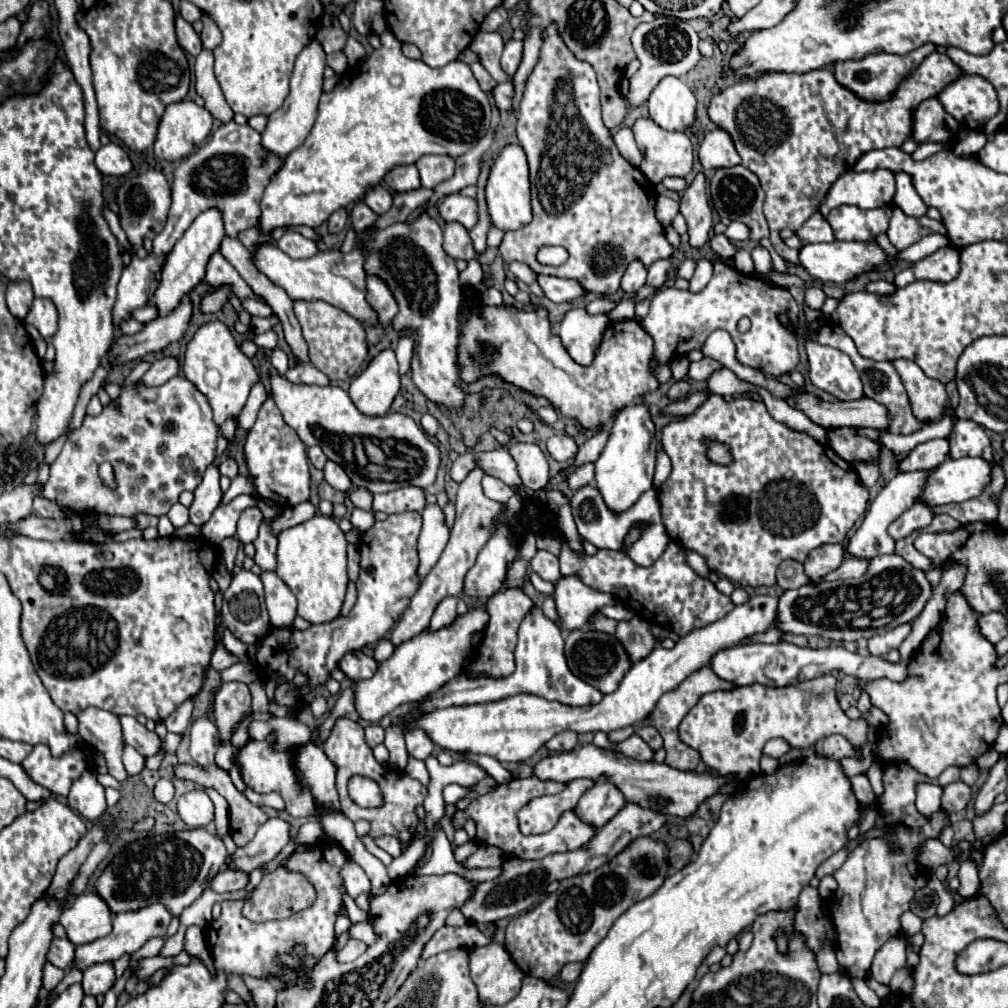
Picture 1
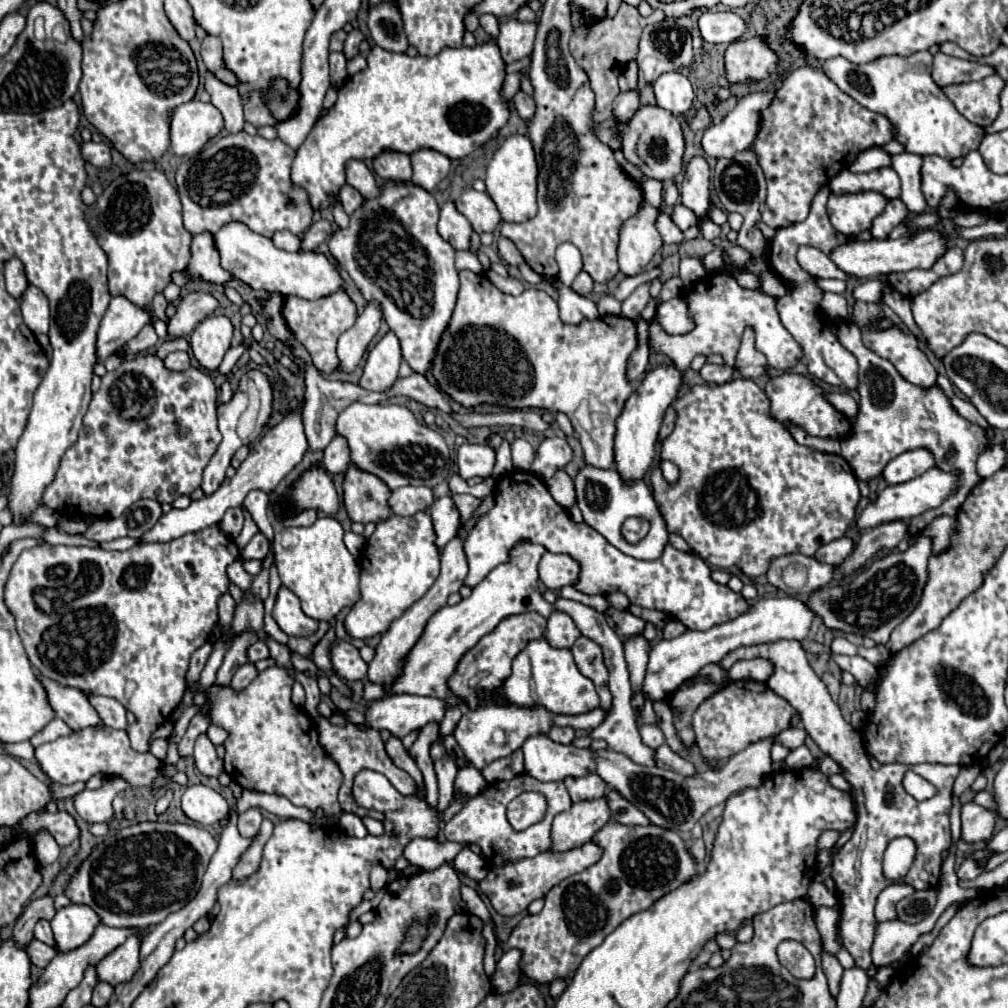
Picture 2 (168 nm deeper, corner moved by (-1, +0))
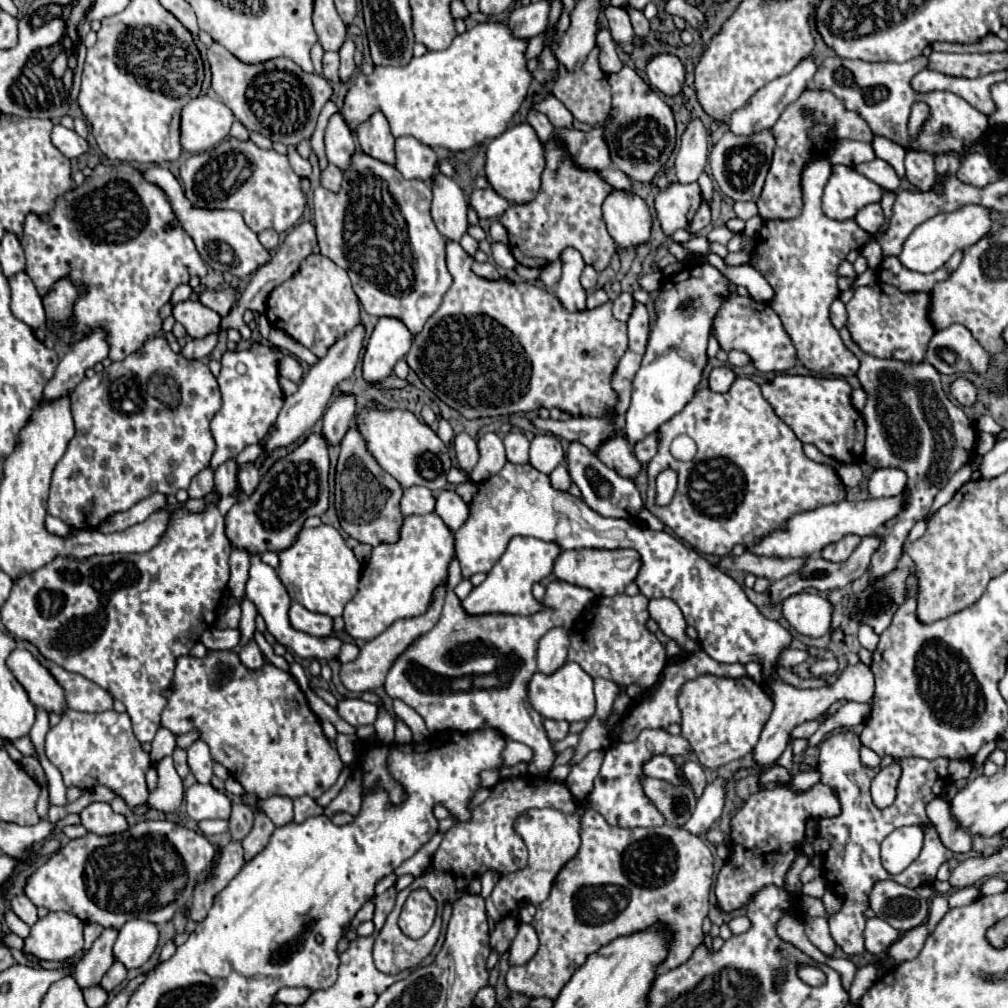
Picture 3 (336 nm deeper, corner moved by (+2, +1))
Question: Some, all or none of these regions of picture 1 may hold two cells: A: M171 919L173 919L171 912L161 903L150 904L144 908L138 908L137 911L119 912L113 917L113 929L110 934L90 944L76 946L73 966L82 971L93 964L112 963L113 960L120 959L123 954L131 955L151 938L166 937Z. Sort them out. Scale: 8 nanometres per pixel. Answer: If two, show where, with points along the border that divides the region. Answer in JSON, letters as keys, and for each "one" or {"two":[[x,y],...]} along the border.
{"A":"one"}

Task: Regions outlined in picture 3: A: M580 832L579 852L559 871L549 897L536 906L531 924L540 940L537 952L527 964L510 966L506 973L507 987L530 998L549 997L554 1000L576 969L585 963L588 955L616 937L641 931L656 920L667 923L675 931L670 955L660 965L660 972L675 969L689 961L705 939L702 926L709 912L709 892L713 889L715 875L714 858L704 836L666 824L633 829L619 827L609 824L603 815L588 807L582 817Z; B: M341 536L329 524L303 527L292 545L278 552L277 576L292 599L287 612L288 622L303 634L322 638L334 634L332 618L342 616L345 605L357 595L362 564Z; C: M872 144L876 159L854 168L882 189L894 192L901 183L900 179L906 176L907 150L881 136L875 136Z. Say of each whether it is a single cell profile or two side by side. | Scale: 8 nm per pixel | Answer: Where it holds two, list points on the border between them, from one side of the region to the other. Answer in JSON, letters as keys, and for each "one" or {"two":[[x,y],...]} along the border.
{"A":"one","B":{"two":[[292,600],[296,600],[309,610],[326,614],[331,618]]},"C":{"two":[[876,158],[884,160],[900,178]]}}

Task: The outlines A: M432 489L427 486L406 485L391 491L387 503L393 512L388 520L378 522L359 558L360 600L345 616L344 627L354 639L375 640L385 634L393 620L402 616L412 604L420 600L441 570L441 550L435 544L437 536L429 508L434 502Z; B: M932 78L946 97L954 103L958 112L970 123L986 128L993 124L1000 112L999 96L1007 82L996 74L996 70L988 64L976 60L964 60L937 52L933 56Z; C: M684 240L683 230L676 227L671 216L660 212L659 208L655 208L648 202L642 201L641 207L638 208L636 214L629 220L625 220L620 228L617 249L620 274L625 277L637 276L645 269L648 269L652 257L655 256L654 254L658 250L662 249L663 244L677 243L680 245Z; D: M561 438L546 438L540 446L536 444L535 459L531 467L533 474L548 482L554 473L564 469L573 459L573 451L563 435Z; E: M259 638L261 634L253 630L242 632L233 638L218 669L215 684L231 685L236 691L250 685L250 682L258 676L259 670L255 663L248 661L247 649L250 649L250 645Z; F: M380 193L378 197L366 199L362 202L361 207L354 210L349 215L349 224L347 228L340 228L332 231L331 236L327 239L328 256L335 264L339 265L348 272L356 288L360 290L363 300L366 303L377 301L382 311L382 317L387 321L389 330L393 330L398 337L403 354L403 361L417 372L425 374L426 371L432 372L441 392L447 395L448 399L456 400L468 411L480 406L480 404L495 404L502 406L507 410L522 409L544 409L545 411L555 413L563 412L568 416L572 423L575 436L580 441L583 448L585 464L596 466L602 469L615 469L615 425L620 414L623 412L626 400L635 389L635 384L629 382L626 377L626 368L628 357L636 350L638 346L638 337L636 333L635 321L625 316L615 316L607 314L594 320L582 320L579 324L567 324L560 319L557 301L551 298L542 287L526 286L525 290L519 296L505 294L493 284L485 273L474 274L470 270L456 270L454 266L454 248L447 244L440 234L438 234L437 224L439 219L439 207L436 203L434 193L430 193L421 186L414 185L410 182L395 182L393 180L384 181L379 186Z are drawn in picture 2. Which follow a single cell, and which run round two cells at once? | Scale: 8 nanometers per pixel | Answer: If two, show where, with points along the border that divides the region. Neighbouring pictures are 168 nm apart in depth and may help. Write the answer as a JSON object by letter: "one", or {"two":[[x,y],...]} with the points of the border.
{"A":{"two":[[428,511],[420,510],[407,516],[392,513]]},"B":{"two":[[995,73],[978,80],[948,83],[941,88]]},"C":{"two":[[660,212],[657,215],[655,226],[664,243]]},"D":"one","E":{"two":[[248,661],[231,676],[231,684]]},"F":{"two":[[459,271],[456,301],[447,326],[441,333],[429,369]]}}

